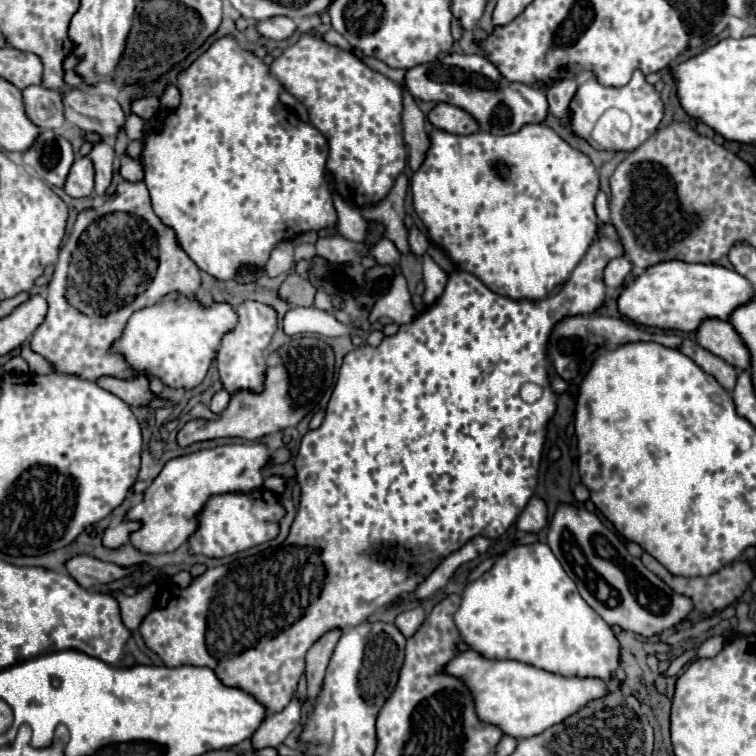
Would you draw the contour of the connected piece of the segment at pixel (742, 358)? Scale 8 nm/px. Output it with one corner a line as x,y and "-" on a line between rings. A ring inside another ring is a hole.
705,320
697,330
697,342
737,370
749,370
751,366
749,348
729,322

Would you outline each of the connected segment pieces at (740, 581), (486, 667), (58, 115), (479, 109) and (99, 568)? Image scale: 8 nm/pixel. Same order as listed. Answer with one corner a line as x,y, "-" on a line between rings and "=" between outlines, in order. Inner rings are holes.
643,554
641,560
643,560
643,564
645,564
655,576
659,576
661,580
665,580
665,584
669,584
675,592
689,596
689,598
693,600
695,608
701,610
701,612
723,610
725,606
729,606
733,600
737,600
737,598
745,592
747,584
749,584
749,582
753,580
753,576
755,576
755,564
751,564
751,562
733,562
733,564
721,568
719,572
715,572
715,574
711,574
711,576
707,576
707,578
703,578
703,576
699,576
699,578
681,578
681,576
671,576
657,560
655,560
653,556
649,556
649,554
=
475,650
461,652
447,664
445,672
461,678
473,692
479,720
499,726
513,738
537,736
553,724
573,716
573,712
589,704
589,700
599,700
605,696
605,692
615,692
621,688
619,676
611,676
609,680
559,676
517,660
489,660
=
29,86
23,90
23,102
27,116
41,128
61,128
65,122
63,116
63,104
61,104
61,92
49,90
43,86
=
443,54
437,62
421,64
407,70
407,92
413,98
427,102
447,102
467,110
479,124
481,130
503,136
517,132
523,124
543,122
547,116
547,98
539,90
509,82
485,56
467,54
-
495,108
495,114
493,114
=
75,556
65,562
65,570
69,572
69,576
73,576
73,580
77,580
77,584
81,584
81,588
93,588
97,584
107,584
131,572
117,564
101,562
93,556

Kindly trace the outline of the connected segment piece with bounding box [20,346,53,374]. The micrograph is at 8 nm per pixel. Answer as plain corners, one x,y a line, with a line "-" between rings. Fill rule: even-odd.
29,346
21,347
20,356
28,363
30,374
51,374
53,372
51,364
45,358
37,356
37,353
33,352

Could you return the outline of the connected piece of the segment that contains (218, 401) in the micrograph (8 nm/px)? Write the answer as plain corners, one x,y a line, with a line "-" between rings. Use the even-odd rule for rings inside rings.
219,390
215,396
213,396
213,400
211,400
211,404
209,404
209,408
211,408
211,412
215,412
215,414
219,414
219,412
223,412
225,408
227,408
227,404
229,404
229,392
225,392
225,390

